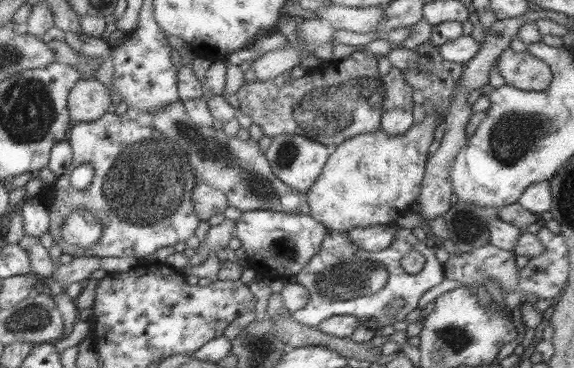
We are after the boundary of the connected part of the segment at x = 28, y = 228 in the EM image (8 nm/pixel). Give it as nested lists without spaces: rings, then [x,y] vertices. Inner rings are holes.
[[[41,195],[26,196],[18,205],[23,219],[23,233],[27,237],[39,239],[48,233],[49,215]]]

